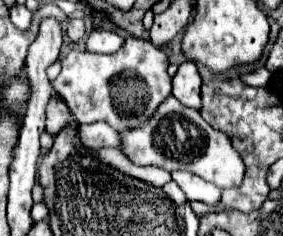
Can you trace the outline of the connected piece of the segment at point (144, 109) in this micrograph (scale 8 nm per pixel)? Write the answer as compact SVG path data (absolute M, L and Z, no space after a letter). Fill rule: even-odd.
M128 36L122 48L114 54L70 52L62 60L62 72L54 80L54 90L62 94L80 124L106 122L118 132L124 132L146 124L160 102L172 94L168 64L168 54L162 48Z

